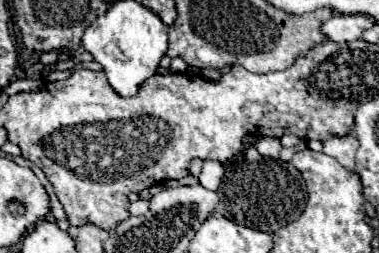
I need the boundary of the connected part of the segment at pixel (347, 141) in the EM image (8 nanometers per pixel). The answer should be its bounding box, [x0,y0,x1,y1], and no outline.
[323,134,359,170]

